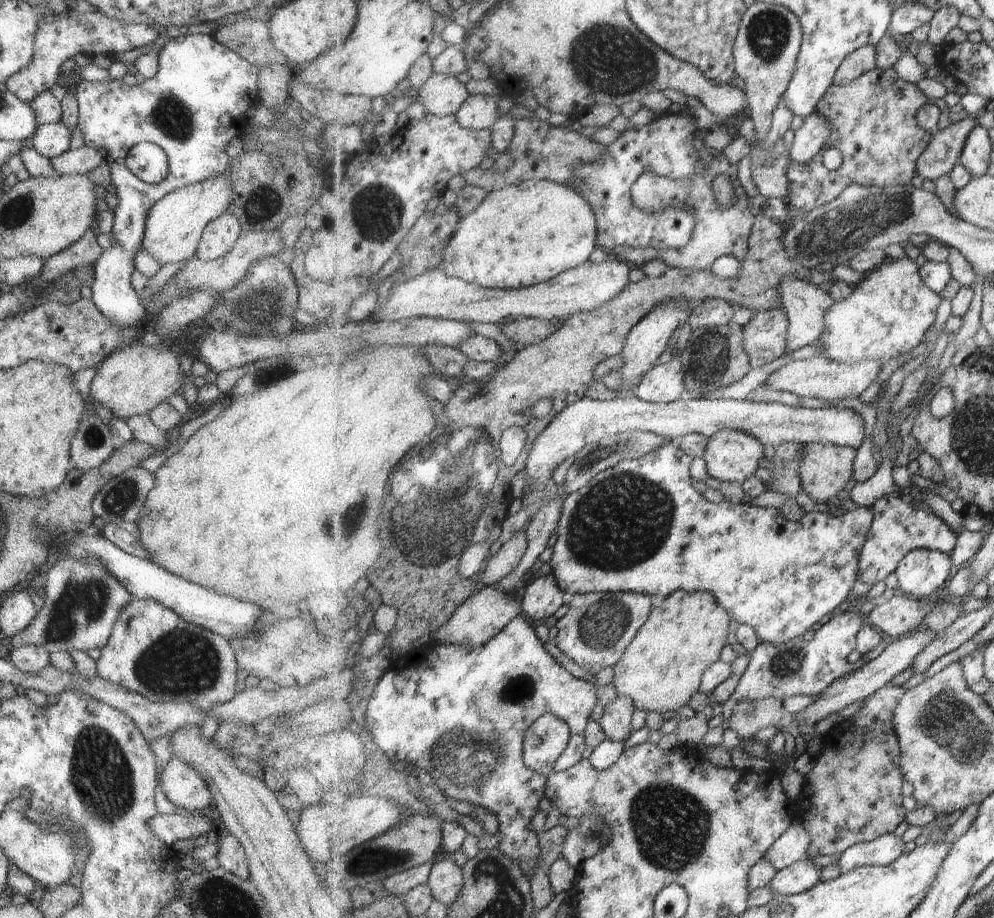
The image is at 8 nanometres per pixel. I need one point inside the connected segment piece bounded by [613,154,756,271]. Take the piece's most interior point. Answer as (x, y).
(652, 193)

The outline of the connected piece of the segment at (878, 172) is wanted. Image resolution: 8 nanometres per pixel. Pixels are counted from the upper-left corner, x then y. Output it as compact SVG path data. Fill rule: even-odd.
M877 67L844 87L833 84L819 101L816 110L830 121L830 139L821 154L809 164L791 162L787 166L790 193L786 202L806 214L838 199L853 183L881 188L911 184L918 174L916 164L929 148L933 136L921 128L915 119L918 106L927 103L933 103L940 109L939 130L953 123L951 108L945 104L945 100L930 99L917 83L903 80L893 68ZM829 148L835 148L842 155L842 163L835 171L828 170L823 164L822 154Z

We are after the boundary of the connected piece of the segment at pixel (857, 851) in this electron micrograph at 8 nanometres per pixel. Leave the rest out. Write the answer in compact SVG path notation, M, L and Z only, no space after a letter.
M887 833L874 841L859 843L848 848L835 863L841 876L862 866L890 865L903 853L905 853L905 842L901 837Z

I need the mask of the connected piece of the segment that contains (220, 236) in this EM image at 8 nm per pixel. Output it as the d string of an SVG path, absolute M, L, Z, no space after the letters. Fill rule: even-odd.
M225 211L203 227L194 257L200 261L215 260L229 252L240 234L239 221Z

